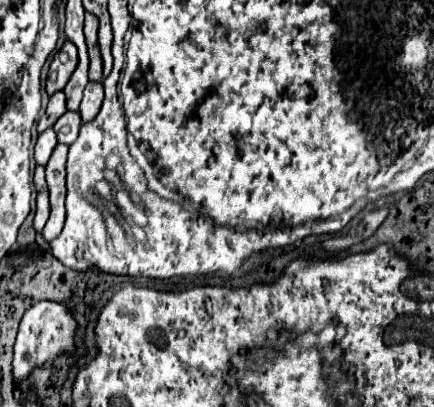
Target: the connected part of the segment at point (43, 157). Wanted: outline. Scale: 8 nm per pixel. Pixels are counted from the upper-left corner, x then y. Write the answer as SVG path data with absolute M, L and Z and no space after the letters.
M46 129L44 133L40 133L38 141L36 141L36 147L34 147L34 159L36 159L36 163L38 165L46 165L56 145L58 145L58 139L56 139L54 129Z

